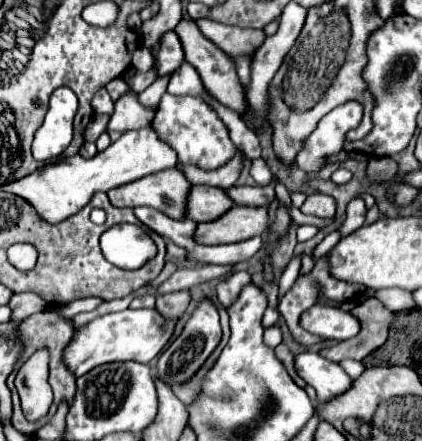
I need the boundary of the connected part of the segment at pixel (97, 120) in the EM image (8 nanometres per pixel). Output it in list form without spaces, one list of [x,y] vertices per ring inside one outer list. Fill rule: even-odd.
[[[95,115],[95,117],[91,119],[91,123],[87,125],[85,139],[87,139],[87,141],[97,141],[97,137],[105,131],[107,123],[109,123],[109,117],[107,117],[107,115]]]

